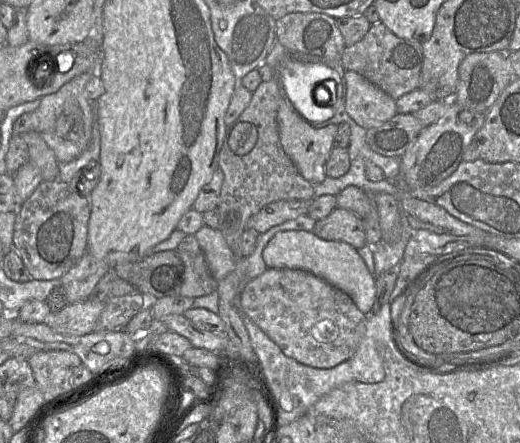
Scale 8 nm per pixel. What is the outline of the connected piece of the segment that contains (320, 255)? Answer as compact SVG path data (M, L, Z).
M312 231L278 232L265 246L262 258L267 268L299 269L312 273L345 292L365 315L372 311L376 298L376 279L370 273L357 249L343 241L326 241Z

